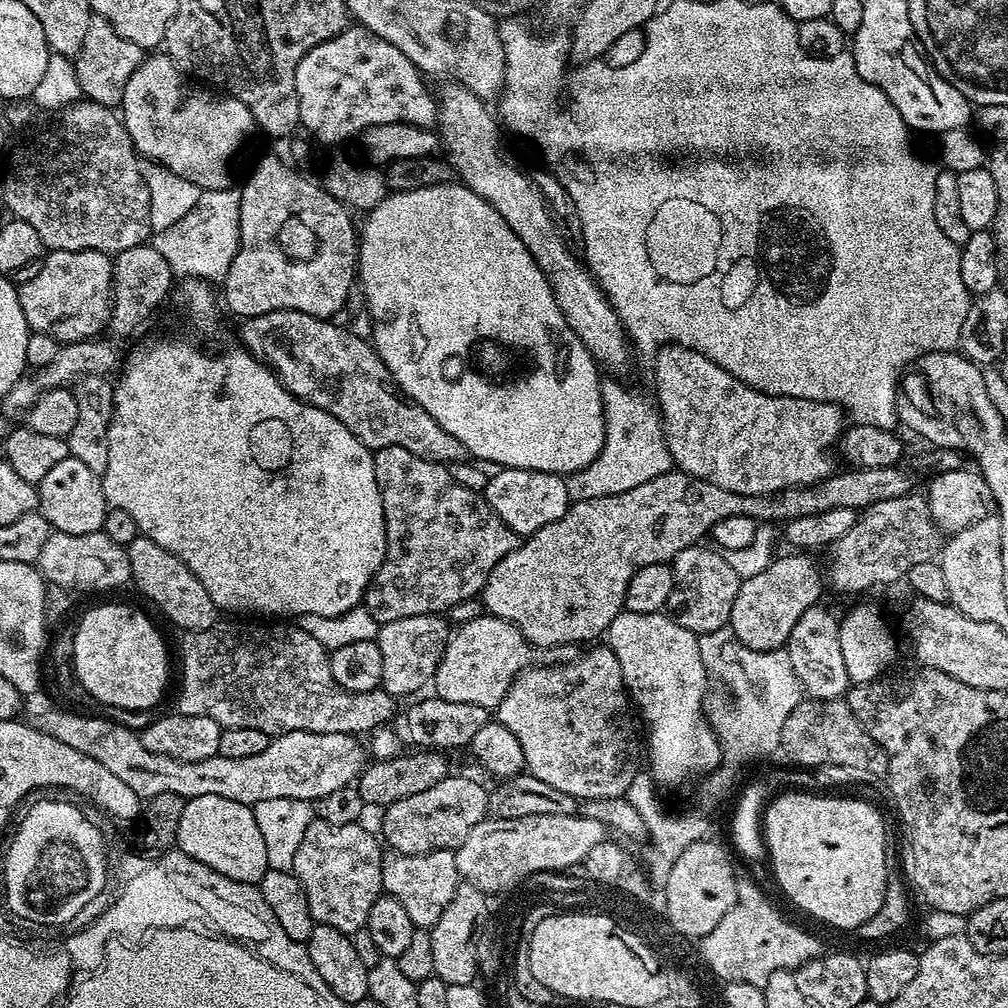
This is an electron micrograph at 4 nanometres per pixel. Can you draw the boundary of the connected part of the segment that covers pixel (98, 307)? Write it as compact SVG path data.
M98 250L49 251L35 271L21 279L24 281L19 281L16 290L29 329L32 332L50 334L61 345L99 337L100 331L108 328L108 319L112 316L112 261L113 257L109 253Z

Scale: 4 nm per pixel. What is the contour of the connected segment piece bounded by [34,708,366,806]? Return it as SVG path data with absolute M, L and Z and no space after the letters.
M52 708L49 712L40 712L34 719L34 727L42 734L50 734L50 738L58 738L58 742L78 750L78 754L86 754L86 758L94 758L101 766L106 766L110 774L115 774L120 781L126 782L130 790L141 798L149 798L158 794L178 794L184 800L202 798L202 794L218 794L218 798L230 798L230 802L242 802L254 806L267 800L303 800L315 802L326 798L333 790L349 787L366 767L366 748L359 744L353 734L314 734L313 732L287 732L269 739L266 750L254 754L250 758L226 758L222 755L202 758L198 762L182 762L178 758L166 758L166 754L154 754L154 750L146 750L142 746L139 735L131 732L124 724L115 724L112 720L103 720L100 716L83 716L80 712L63 712L60 708Z

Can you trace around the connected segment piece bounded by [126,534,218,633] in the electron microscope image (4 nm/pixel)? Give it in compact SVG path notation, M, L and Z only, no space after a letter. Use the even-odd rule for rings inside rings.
M143 534L126 545L132 571L131 583L172 624L184 628L185 633L206 630L218 623L218 609L214 598L206 594L206 586L174 554L170 554L158 542Z

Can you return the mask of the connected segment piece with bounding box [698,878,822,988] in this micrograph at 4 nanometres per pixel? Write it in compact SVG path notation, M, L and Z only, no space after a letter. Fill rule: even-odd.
M737 879L738 898L733 908L726 912L722 922L710 930L710 934L699 937L700 956L712 968L722 969L722 980L727 983L746 982L760 988L769 980L772 975L783 968L801 968L803 964L808 964L821 955L820 940L816 936L811 936L804 928L799 928L796 924L791 924L774 905L768 901L768 896L752 880Z

